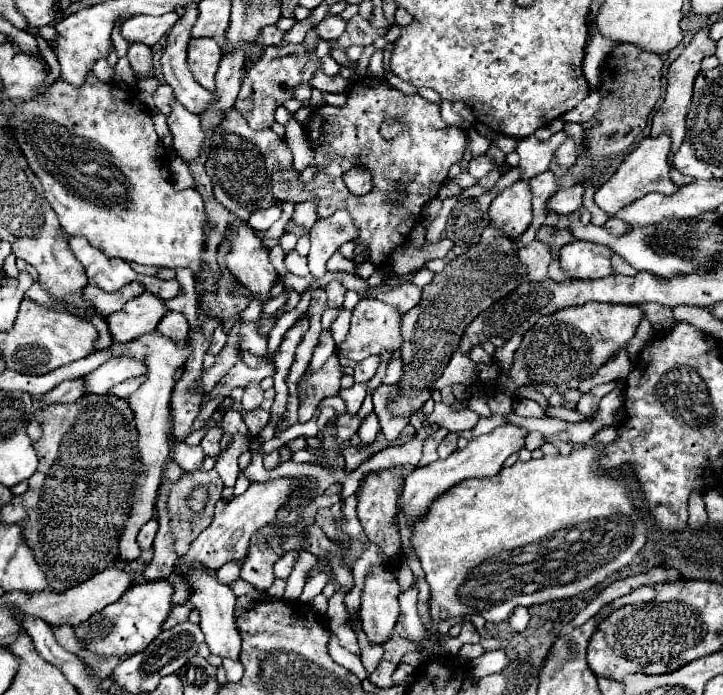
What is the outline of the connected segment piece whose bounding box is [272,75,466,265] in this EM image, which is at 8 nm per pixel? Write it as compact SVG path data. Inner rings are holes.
M360 77L350 93L344 107L324 105L310 115L306 135L314 147L312 165L328 161L326 169L316 171L314 179L306 185L298 183L298 173L292 169L274 173L274 195L292 203L318 199L318 217L328 217L336 209L348 209L360 231L356 243L364 245L368 259L376 265L384 263L388 255L408 239L408 233L420 219L422 205L438 195L440 185L448 179L448 169L462 159L466 133L460 127L450 127L440 117L440 105L422 99L420 95L402 95L390 87L384 79ZM384 117L398 117L410 123L410 129L396 139L384 139L380 135L380 123ZM354 165L362 165L372 173L374 187L364 197L354 197L344 181L342 173ZM394 189L402 189L400 203L392 203L388 197Z

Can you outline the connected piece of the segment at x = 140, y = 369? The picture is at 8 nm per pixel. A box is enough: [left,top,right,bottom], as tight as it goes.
[82,357,146,395]

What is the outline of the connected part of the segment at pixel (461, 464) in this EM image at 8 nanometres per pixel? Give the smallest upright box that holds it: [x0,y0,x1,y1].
[400,423,528,527]

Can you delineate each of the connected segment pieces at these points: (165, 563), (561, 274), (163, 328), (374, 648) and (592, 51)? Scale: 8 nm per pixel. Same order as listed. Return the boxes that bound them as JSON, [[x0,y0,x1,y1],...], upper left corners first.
[[144,479,178,579],[548,260,570,283],[158,311,190,343],[353,622,384,675],[584,21,620,91]]

